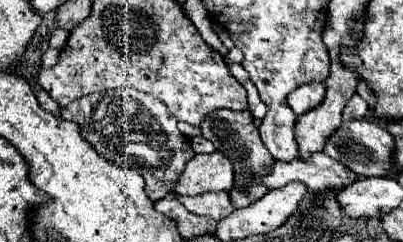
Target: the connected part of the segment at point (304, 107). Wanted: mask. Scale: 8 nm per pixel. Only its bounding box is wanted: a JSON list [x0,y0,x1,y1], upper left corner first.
[287,82,325,114]

